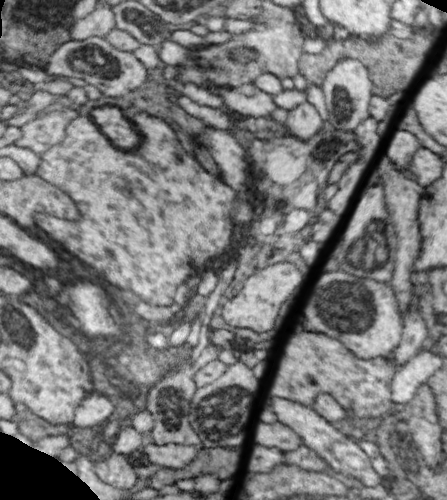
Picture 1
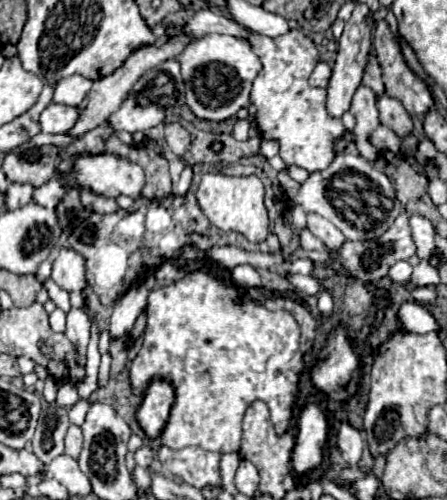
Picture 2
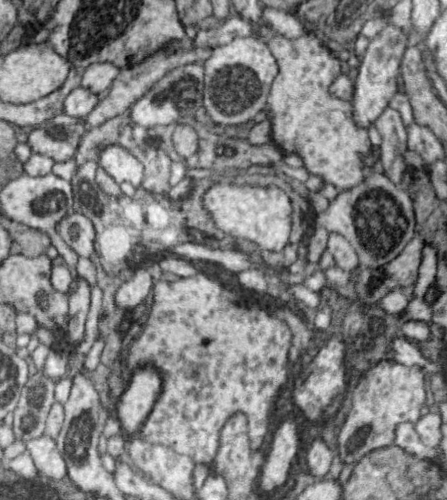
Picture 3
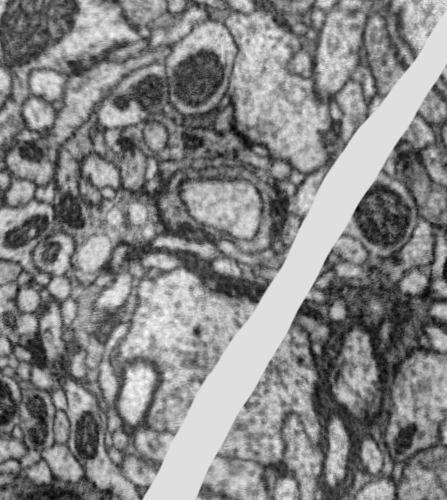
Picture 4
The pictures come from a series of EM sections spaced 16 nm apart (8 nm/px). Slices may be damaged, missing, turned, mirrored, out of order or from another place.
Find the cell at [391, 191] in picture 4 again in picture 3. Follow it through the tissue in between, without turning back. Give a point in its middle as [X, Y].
[377, 216]

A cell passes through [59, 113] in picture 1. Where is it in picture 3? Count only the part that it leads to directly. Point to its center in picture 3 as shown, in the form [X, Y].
[169, 469]

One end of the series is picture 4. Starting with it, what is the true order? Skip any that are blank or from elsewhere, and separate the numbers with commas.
4, 3, 2, 1

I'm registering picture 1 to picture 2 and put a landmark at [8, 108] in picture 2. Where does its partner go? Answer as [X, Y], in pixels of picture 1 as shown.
[428, 110]

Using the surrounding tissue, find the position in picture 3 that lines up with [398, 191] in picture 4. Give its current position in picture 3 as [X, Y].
[401, 202]

